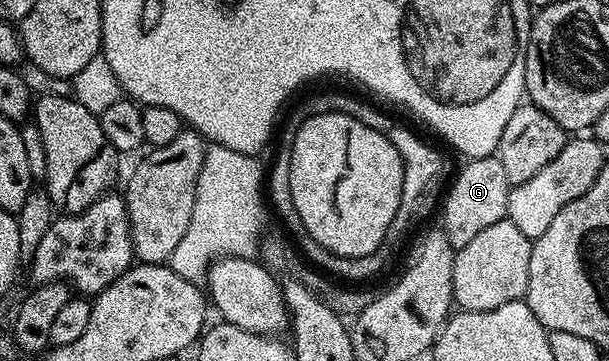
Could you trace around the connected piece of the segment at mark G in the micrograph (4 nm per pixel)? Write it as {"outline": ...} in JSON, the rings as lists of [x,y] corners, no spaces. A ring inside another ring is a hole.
{"outline":[[[496,156],[471,158],[464,164],[466,166],[454,176],[449,191],[444,191],[443,201],[439,206],[440,225],[447,240],[455,248],[466,246],[474,236],[483,232],[483,228],[491,228],[491,224],[506,221],[507,200],[511,189],[507,172],[503,172],[503,164]]]}

